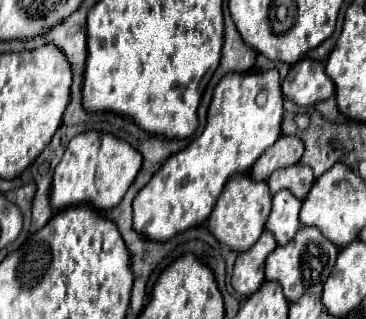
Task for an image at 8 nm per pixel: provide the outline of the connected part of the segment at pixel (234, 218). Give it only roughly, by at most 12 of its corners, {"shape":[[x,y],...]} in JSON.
{"shape":[[231,177],[207,219],[215,239],[249,249],[265,231],[271,191]]}

